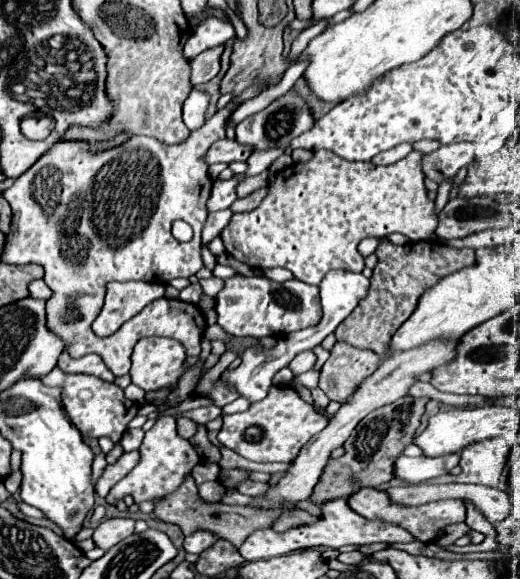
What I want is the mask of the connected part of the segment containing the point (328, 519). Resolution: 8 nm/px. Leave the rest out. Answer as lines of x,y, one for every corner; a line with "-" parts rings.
344,498
338,500
330,500
326,504
322,504
322,520
310,526
300,526
300,528
292,528
288,532
274,532
274,530
258,530
252,536
248,536
248,540
240,546
240,554
244,556
244,560
252,562
252,560
262,560
262,558
272,558
272,556
282,556
300,548
342,548
348,544
374,544
374,542
384,542
384,544
392,544
392,542
414,542
416,538
412,538
412,534
408,534
404,528
394,526
390,522
380,522
380,520
368,520
362,518
360,514
356,514
354,510
350,510
350,506
346,504

